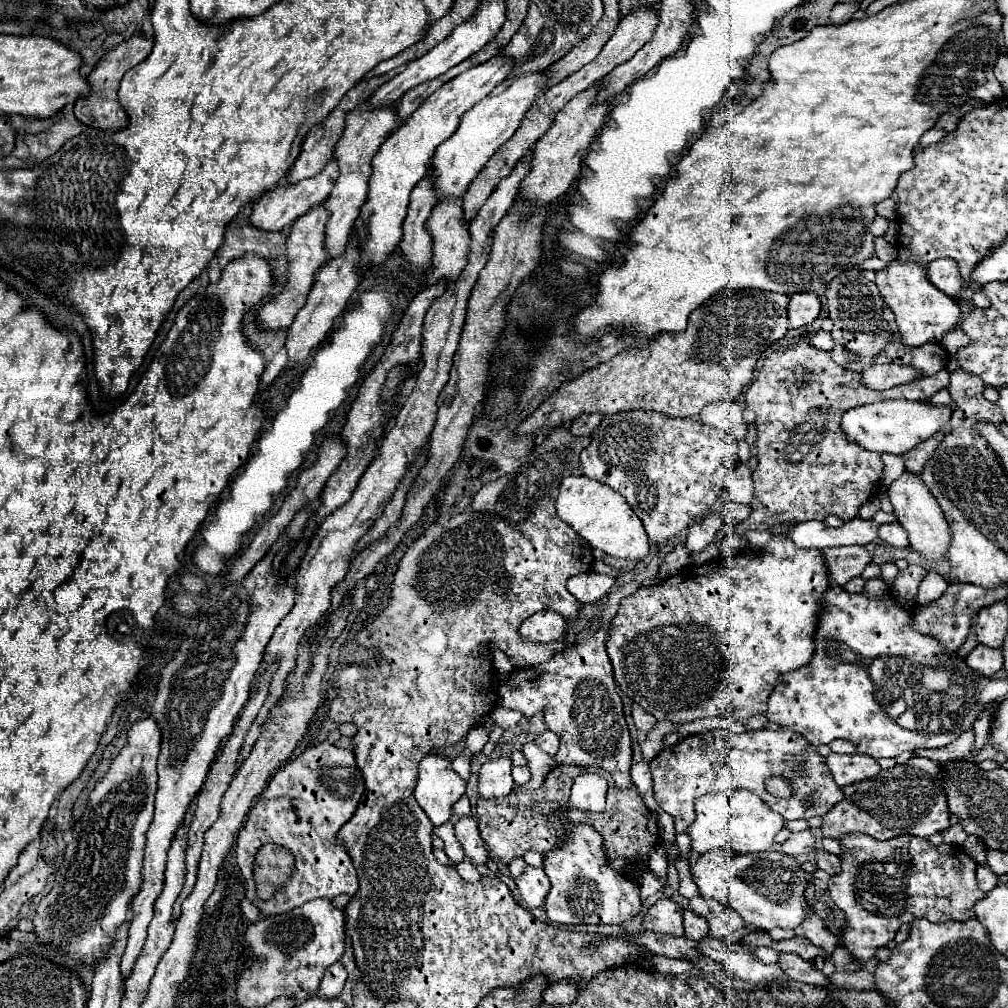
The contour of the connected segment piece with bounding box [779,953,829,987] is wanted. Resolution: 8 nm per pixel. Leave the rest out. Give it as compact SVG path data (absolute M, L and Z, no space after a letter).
M781 953L781 961L779 965L789 973L791 979L795 981L803 981L803 983L809 983L809 985L817 985L817 987L829 987L829 979L821 973L821 971L815 971L811 967L811 963L803 961L799 955L795 953Z

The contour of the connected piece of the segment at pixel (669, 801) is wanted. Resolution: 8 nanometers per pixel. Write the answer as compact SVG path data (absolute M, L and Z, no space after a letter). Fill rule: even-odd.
M785 727L779 731L745 731L741 735L725 729L689 735L677 745L663 749L651 761L649 769L653 775L655 801L673 817L677 833L683 833L695 821L695 799L707 793L749 789L785 821L825 815L843 797L841 787L827 769L825 757L819 755L815 745L811 745L801 733L793 733ZM771 777L783 777L785 781L791 781L791 797L785 799L771 795L765 787L765 781Z

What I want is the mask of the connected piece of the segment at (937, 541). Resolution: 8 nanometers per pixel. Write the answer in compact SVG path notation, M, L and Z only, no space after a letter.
M903 471L899 479L895 479L889 485L889 501L895 507L897 521L905 527L909 535L909 543L913 549L917 549L925 559L939 561L945 555L945 549L949 547L949 525L941 513L941 507L929 493L927 485L921 483L921 477L911 471Z

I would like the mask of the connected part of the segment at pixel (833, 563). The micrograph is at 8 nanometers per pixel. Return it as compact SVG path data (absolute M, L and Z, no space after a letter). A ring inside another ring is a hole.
M861 545L823 549L823 557L827 575L837 585L845 585L849 579L861 575L865 565L873 561L873 553L869 553Z

